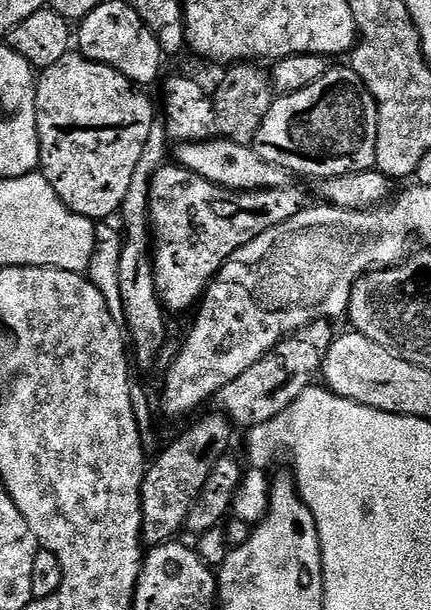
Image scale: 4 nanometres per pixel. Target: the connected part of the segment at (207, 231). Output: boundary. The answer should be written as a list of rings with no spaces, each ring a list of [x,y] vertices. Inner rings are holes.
[[[166,165],[153,175],[149,186],[149,225],[151,228],[151,250],[155,289],[166,312],[185,311],[200,304],[205,291],[213,282],[219,268],[243,245],[259,237],[275,225],[283,225],[291,217],[305,210],[307,200],[296,185],[276,187],[270,191],[228,191],[215,185],[186,167]]]

